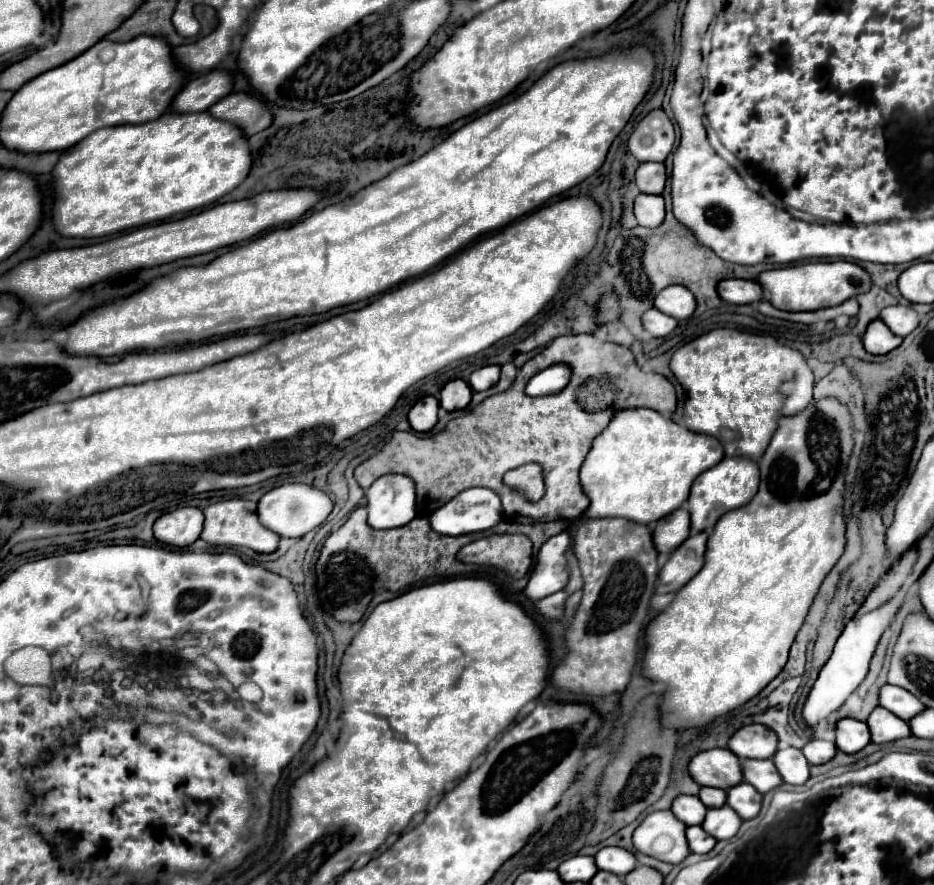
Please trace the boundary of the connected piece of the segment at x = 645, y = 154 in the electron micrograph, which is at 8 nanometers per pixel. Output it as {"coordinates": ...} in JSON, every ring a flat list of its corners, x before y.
{"coordinates":[[662,109,650,111,628,139,628,149,638,161,664,161,674,147,674,127]]}

